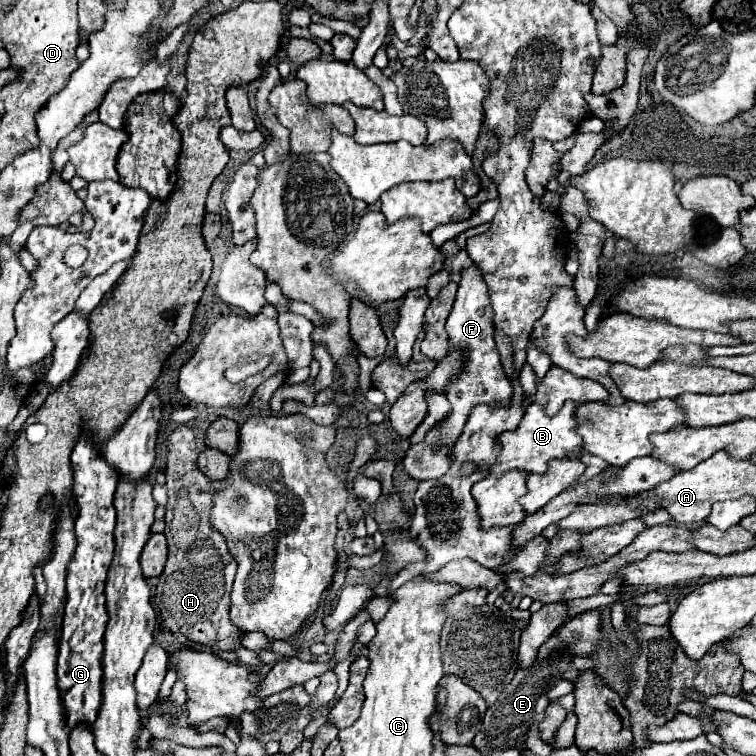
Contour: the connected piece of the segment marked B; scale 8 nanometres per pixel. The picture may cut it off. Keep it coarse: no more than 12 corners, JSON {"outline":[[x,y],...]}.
{"outline":[[574,402],[554,416],[530,404],[518,428],[502,432],[506,470],[544,474],[548,460],[580,456]]}

